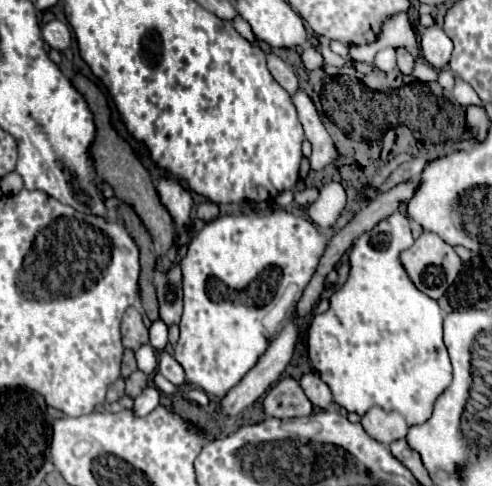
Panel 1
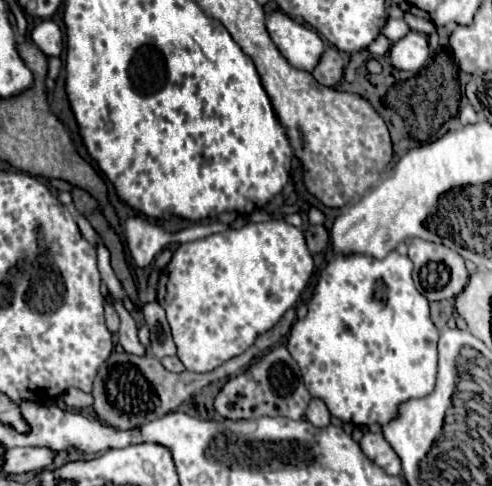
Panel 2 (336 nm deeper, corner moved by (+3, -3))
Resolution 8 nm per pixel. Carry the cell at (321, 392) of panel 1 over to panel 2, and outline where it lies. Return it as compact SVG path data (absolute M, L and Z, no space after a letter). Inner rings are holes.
M313 398L313 400L309 402L305 416L307 416L307 420L309 420L313 426L319 426L319 428L327 426L327 424L329 424L329 418L331 418L329 408L327 408L327 404L325 404L321 398Z

